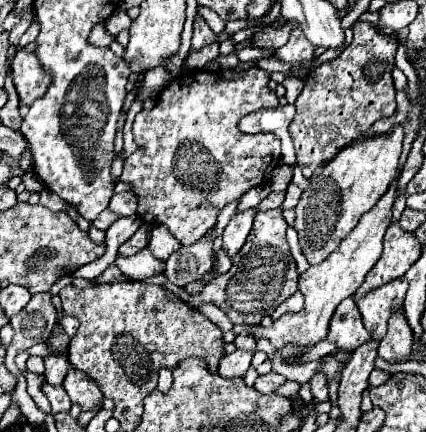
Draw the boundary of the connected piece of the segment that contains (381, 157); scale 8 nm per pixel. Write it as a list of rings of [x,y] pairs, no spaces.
[[[396,126],[390,136],[384,134],[354,142],[340,150],[320,176],[312,178],[310,186],[302,192],[294,208],[294,230],[298,232],[302,254],[306,256],[310,266],[322,264],[340,246],[340,240],[344,240],[344,236],[348,236],[348,232],[356,228],[360,216],[384,196],[398,170],[402,138],[402,126]]]

